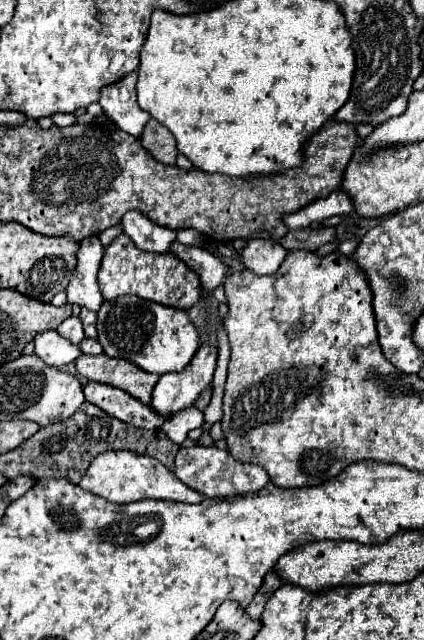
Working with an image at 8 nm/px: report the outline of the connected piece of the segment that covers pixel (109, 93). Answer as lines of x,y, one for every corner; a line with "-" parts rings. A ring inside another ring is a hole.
130,72
120,82
106,86
100,96
100,106
104,114
120,130
132,134
134,138
140,138
150,116
136,102
136,90
134,90
136,80
138,80
138,74

